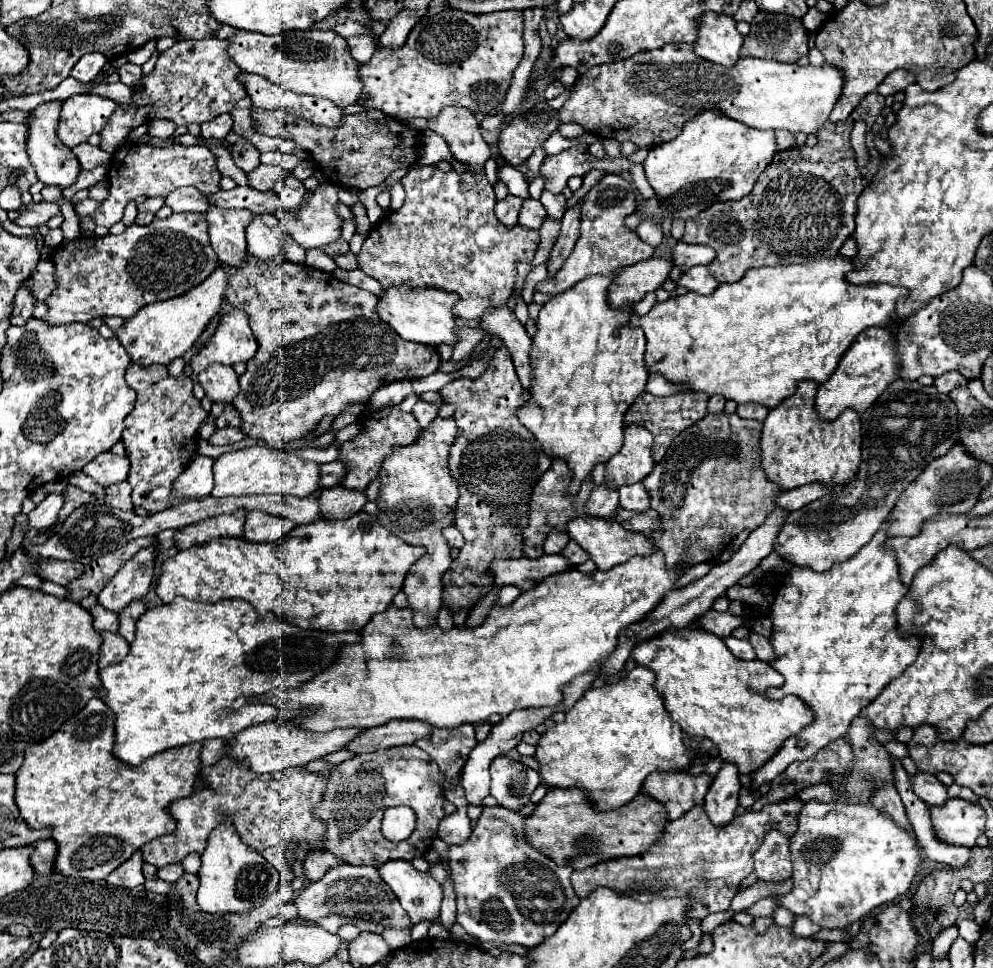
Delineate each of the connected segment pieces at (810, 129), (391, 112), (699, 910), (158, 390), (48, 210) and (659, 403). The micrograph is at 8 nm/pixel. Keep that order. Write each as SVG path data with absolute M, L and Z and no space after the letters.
M669 43L661 49L643 51L623 61L603 63L583 73L577 79L571 97L561 107L559 117L561 123L579 123L595 135L599 133L601 137L613 137L617 141L633 141L639 147L655 147L659 143L675 139L687 121L707 109L719 109L727 117L733 117L755 129L787 129L791 133L809 135L823 129L823 123L829 119L829 113L843 93L843 85L845 73L829 63L821 67L801 67L797 63L745 57L739 59L735 67L725 69L715 63L707 63L705 59L699 59L695 55L693 43Z
M445 9L433 17L423 17L409 33L407 43L399 51L375 51L367 65L359 67L363 79L363 95L369 95L365 103L371 109L381 109L385 115L407 121L413 117L433 119L445 107L463 107L471 113L491 115L491 109L499 109L507 89L511 87L513 71L523 59L523 11L497 11L485 15L473 15L459 9Z
M799 797L783 799L765 805L761 811L745 811L723 827L711 823L703 805L695 805L691 811L687 811L687 815L669 821L661 837L663 841L653 845L647 853L631 859L613 859L581 871L573 871L573 889L579 897L587 897L597 887L617 889L635 897L691 895L695 899L691 917L697 919L703 919L709 913L727 911L731 899L739 891L741 879L745 879L753 871L753 853L761 845L767 831L777 829L791 837L797 831L797 817L803 805L805 803Z
M131 363L127 367L125 379L127 385L137 393L135 409L127 415L125 431L121 437L127 459L131 461L127 481L133 485L133 505L143 507L153 514L191 501L187 497L173 497L173 481L195 459L199 427L209 417L199 399L193 395L191 377L183 375L175 379L163 365L141 367Z
M35 203L31 205L27 211L23 211L19 215L19 219L15 221L21 227L39 227L43 223L47 223L53 215L59 215L59 205L57 203Z
M701 391L699 393L677 393L671 397L655 397L651 393L641 393L633 401L633 405L627 409L625 425L641 425L653 433L653 437L655 437L653 459L655 459L655 463L659 463L663 459L667 447L675 439L675 435L679 435L691 423L695 423L697 419L703 419L703 415L707 415L707 401L709 401L709 395L701 393Z

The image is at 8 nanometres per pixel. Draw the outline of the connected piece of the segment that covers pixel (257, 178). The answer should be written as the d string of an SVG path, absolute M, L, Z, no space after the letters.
M259 165L255 171L249 175L249 185L257 191L271 191L277 179L289 175L289 171L277 167L277 165Z

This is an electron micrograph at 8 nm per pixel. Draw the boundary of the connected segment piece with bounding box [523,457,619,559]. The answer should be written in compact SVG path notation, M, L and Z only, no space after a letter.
M553 457L553 465L551 469L539 479L539 483L535 485L533 497L531 497L531 511L529 511L529 527L523 533L525 535L525 555L531 559L541 557L543 553L543 541L547 537L547 533L551 531L551 527L557 527L561 531L565 531L565 525L569 519L579 517L579 515L597 515L597 517L613 517L617 507L619 507L619 495L617 489L609 489L605 483L603 485L595 485L591 479L585 479L581 483L579 493L571 495L569 485L571 485L571 469L567 465L565 459L561 457Z

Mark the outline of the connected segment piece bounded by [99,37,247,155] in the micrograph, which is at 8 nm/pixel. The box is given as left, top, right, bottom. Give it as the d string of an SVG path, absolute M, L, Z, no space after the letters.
M211 37L201 41L177 41L165 53L161 53L155 63L155 71L145 75L135 87L133 101L127 107L119 105L119 111L111 117L111 123L99 133L101 149L113 155L123 145L127 133L149 119L161 117L171 119L177 125L189 125L211 121L221 113L229 113L237 101L247 97L247 89L239 79L243 69L235 65L227 49L227 39Z

